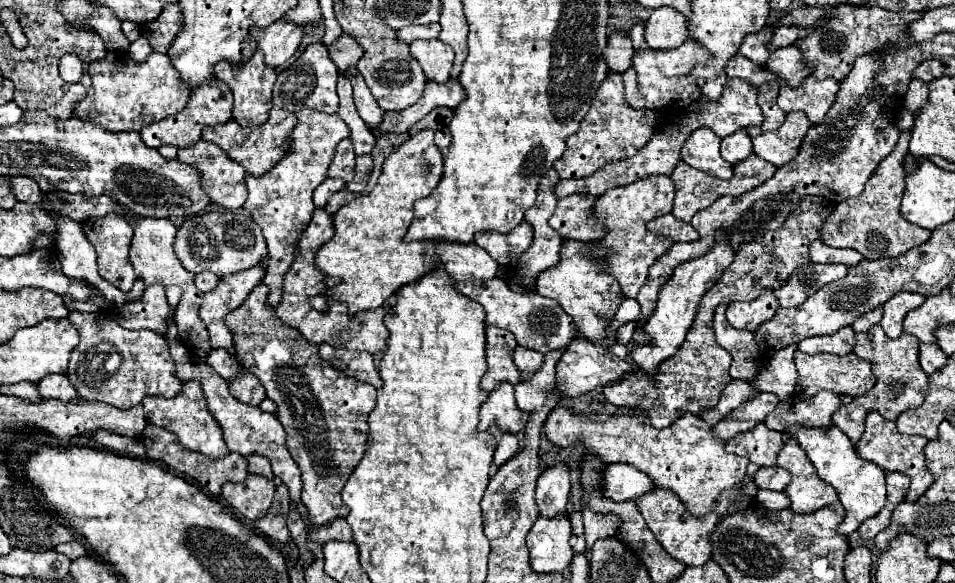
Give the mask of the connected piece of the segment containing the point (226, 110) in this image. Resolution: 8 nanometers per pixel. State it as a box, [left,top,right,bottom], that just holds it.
[141,80,233,148]

